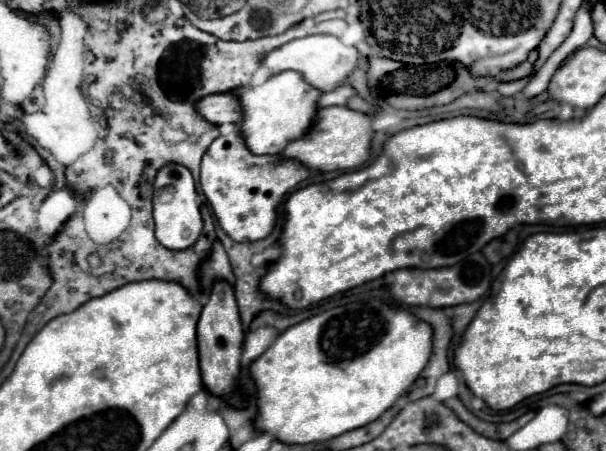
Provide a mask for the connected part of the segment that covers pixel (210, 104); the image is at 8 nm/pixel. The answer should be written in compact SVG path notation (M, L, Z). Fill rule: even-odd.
M224 92L224 94L212 94L200 100L198 112L212 124L224 124L224 122L240 122L242 120L242 104L236 94Z

